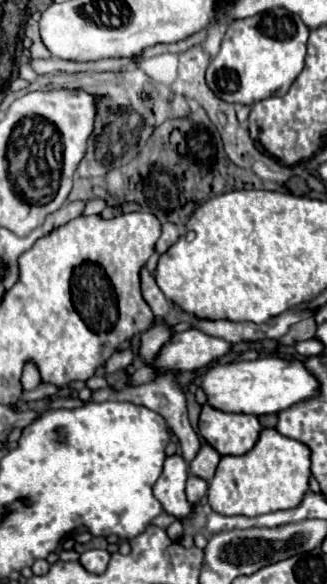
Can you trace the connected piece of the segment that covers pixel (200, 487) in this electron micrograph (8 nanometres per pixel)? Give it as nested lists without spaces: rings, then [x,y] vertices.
[[[191,474],[187,478],[187,490],[185,492],[187,492],[187,498],[195,504],[195,502],[199,502],[207,494],[207,482],[203,478]]]

